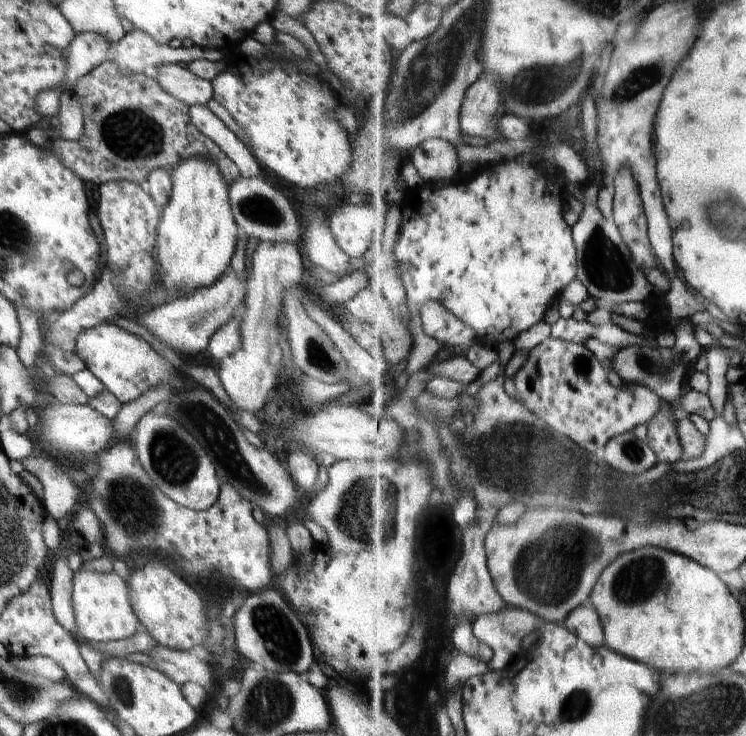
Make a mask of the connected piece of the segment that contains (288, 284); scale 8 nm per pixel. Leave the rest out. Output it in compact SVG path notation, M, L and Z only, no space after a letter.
M259 241L258 244L256 244L256 250L254 250L254 254L252 254L252 272L247 277L247 284L245 286L246 288L246 298L245 298L245 305L246 305L246 312L244 312L244 320L242 320L242 324L240 324L240 336L244 338L244 344L246 346L250 346L250 349L246 350L254 350L254 354L250 354L246 360L237 360L236 355L230 356L230 358L224 358L222 362L218 362L218 366L216 367L216 371L218 374L218 378L220 378L220 382L222 383L222 386L228 396L230 397L231 402L237 406L240 410L246 410L248 412L255 413L259 416L262 416L262 411L264 410L264 404L266 404L266 396L268 396L268 392L272 389L276 389L280 387L280 384L282 382L282 377L288 372L284 368L284 360L282 356L282 350L280 349L279 345L279 339L278 334L280 334L280 330L278 330L278 316L282 316L282 313L284 312L284 291L285 290L295 290L296 286L300 284L300 280L302 280L302 274L304 272L304 268L302 267L302 256L300 256L299 252L300 248L297 246L294 246L294 244L288 244L288 242L262 242Z

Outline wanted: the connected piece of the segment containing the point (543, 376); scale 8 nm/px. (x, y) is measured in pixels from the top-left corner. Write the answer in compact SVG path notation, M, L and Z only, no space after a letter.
M550 336L531 350L528 360L514 377L517 398L558 432L574 439L575 443L587 448L588 452L602 455L611 439L652 422L652 419L656 418L667 405L665 400L648 385L627 386L624 389L614 387L608 378L609 371L586 344Z

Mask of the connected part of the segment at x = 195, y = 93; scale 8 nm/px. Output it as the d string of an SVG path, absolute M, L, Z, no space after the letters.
M178 63L162 64L162 66L146 67L146 76L156 80L156 84L166 90L170 96L182 100L186 106L207 106L214 98L211 81L202 79Z

